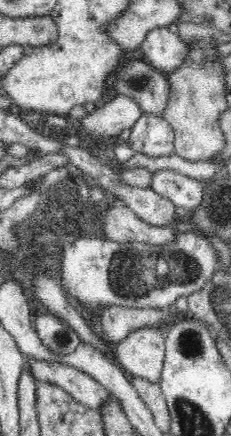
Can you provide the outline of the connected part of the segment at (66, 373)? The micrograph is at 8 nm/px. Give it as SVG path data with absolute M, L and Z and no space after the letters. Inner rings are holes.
M25 357L25 366L36 382L49 382L60 386L78 402L94 410L100 410L100 406L112 395L95 378L58 361L42 361L34 357Z

